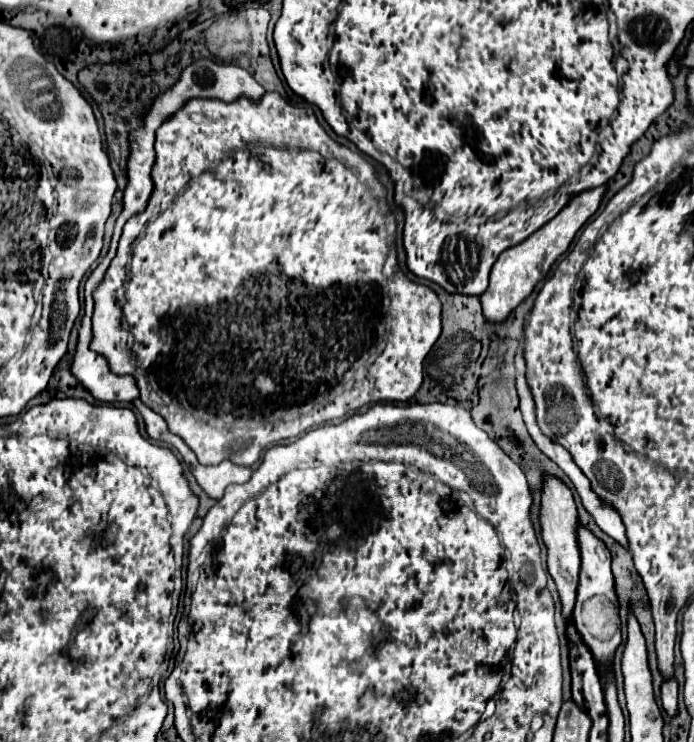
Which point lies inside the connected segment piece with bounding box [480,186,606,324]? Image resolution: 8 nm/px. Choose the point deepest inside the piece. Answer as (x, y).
(513, 277)

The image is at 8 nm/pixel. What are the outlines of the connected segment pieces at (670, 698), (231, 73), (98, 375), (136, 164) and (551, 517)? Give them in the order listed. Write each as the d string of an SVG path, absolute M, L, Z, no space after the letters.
M672 676L672 680L662 680L662 688L660 688L660 698L662 698L662 706L664 710L674 716L676 714L676 698L678 698L678 682Z
M196 60L194 64L190 64L180 80L176 82L176 102L174 102L174 114L192 98L214 98L214 100L222 100L222 102L234 102L240 96L250 98L252 102L258 102L260 96L264 96L264 88L252 78L250 72L246 72L240 66L234 64L216 64L214 60Z
M78 336L72 374L102 402L132 402L140 396L134 376L116 376L116 372L108 370L108 360L90 350L90 336Z
M144 118L144 128L138 128L130 134L130 160L128 160L128 188L124 192L124 208L116 220L114 236L110 248L118 248L124 224L144 212L148 206L148 196L152 196L152 162L156 162L156 118Z
M558 478L544 480L540 526L542 526L542 540L548 548L548 572L556 582L562 602L562 618L568 624L572 618L572 608L576 604L576 584L580 578L580 544L576 544L576 528L580 526L580 520L570 488L566 484L560 484Z

